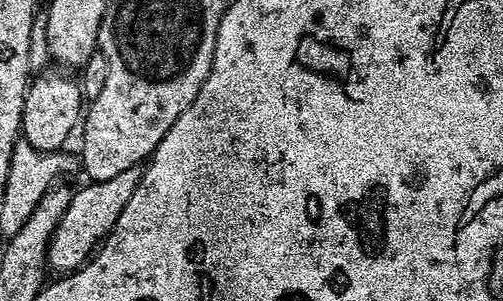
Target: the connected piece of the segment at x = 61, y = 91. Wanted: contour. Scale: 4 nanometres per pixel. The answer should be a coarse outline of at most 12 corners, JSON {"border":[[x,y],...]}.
{"border":[[64,70],[32,76],[21,135],[59,151],[83,119],[81,85]]}

